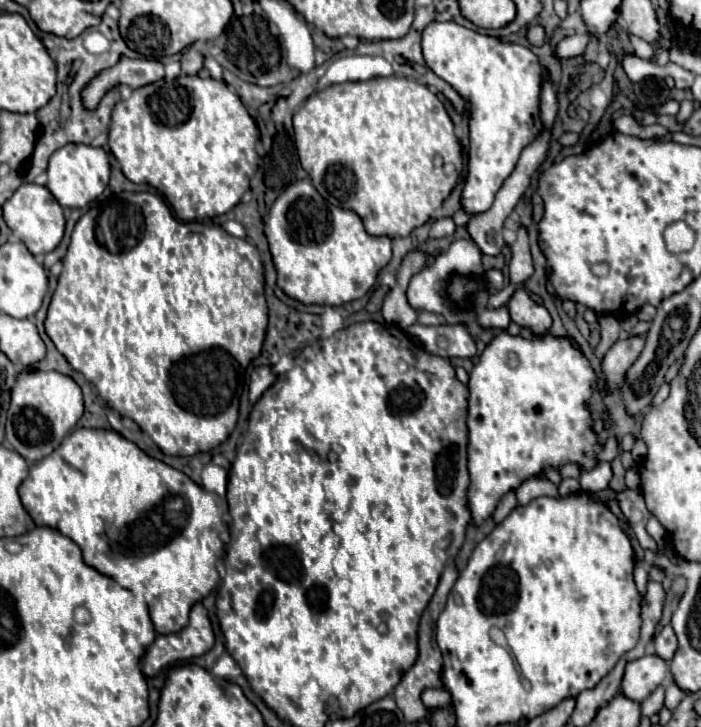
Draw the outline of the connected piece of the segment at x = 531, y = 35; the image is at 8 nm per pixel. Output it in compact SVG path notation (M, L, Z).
M533 25L533 27L529 27L529 29L527 29L527 41L529 41L531 45L541 47L541 45L545 43L545 29L543 29L543 25Z

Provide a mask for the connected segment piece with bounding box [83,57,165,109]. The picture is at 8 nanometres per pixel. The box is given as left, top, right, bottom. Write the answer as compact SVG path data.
M121 57L115 67L103 71L99 77L95 77L89 83L89 87L83 91L83 103L87 109L95 109L107 89L115 85L143 87L147 83L155 83L163 79L163 75L165 75L165 69L159 61Z

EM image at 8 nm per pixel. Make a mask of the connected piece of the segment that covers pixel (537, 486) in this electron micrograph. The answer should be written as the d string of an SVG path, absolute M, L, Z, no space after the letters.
M531 477L531 479L525 479L519 485L519 489L515 491L515 495L517 495L517 501L521 505L527 505L535 497L543 497L543 495L557 497L559 493L557 493L557 485L551 485L549 481L543 481L541 477Z

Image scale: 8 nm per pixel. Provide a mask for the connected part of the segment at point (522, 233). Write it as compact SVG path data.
M521 225L517 229L517 241L510 247L511 259L509 262L509 278L510 283L514 287L523 285L534 273L534 263L531 259L531 251L529 251L529 239L527 239L527 231Z

